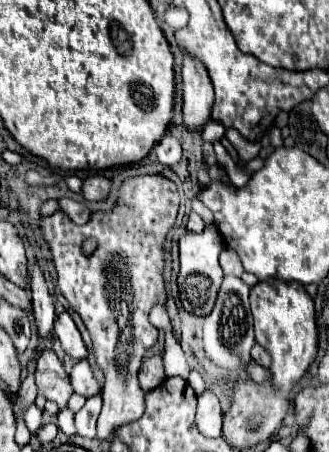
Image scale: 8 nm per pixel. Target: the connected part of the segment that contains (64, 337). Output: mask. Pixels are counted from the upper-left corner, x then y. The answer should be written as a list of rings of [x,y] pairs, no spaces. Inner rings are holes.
[[[63,312],[63,314],[59,314],[55,318],[55,328],[53,330],[55,330],[55,336],[59,338],[63,350],[71,358],[75,358],[75,360],[85,360],[87,358],[87,354],[89,354],[87,346],[85,346],[83,338],[81,338],[73,318],[69,316],[69,312]]]

